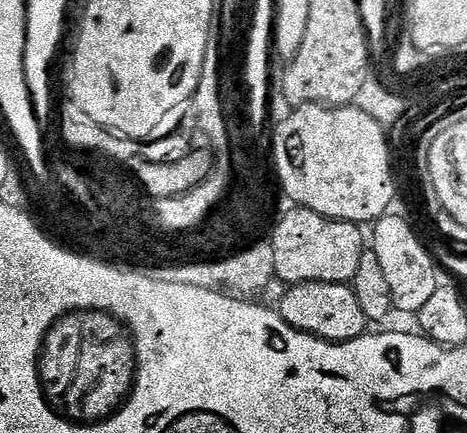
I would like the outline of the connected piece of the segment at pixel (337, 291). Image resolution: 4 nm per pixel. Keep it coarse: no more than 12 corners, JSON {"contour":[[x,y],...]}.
{"contour":[[299,283],[283,320],[324,341],[362,337],[371,323],[352,284]]}

